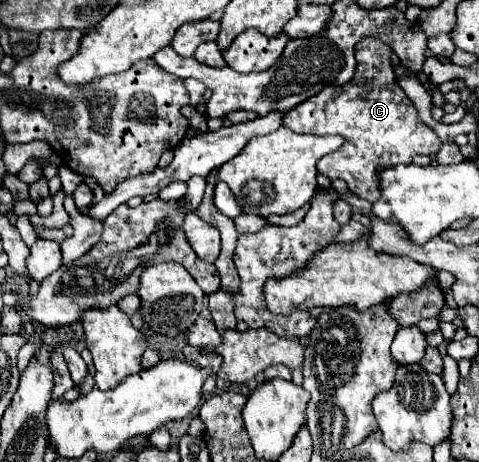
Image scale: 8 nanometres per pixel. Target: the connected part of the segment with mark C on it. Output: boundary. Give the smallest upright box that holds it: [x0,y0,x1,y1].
[284,37,440,203]

